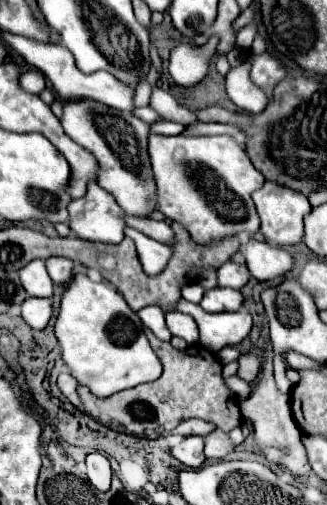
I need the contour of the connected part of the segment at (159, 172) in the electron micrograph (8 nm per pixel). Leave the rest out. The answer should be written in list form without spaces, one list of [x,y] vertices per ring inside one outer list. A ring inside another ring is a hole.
[[[150,134],[148,154],[156,182],[156,210],[186,228],[200,246],[260,230],[252,192],[262,188],[264,176],[252,166],[232,134],[222,136],[158,136]]]

